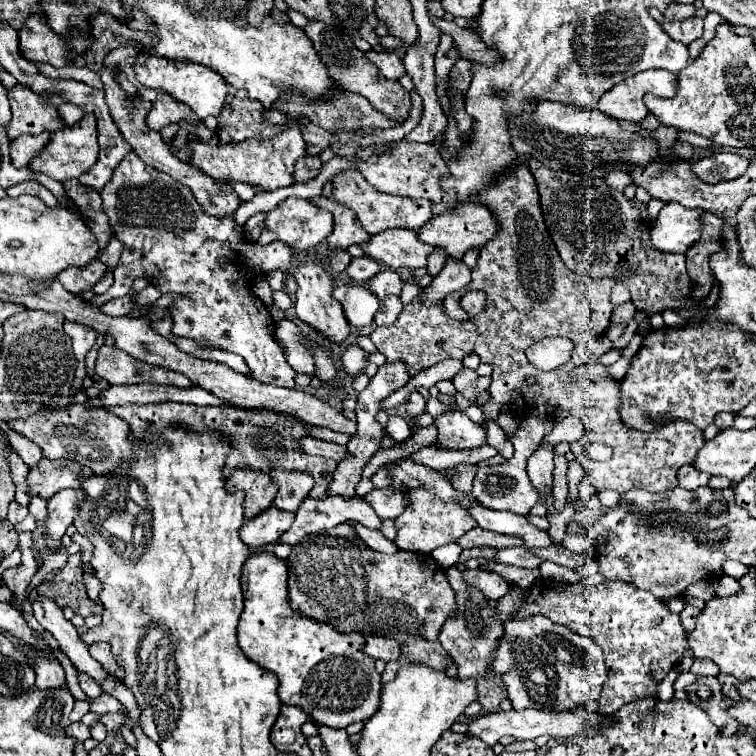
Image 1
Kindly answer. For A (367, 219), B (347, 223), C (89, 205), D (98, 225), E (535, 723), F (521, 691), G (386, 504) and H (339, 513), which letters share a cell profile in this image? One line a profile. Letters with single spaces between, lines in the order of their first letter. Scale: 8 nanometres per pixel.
A
B
C D
E
F
G
H

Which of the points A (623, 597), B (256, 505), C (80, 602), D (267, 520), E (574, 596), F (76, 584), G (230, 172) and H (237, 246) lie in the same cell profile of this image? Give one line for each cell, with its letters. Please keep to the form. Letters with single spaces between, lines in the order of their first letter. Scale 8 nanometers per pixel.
A E
B
C F
D
G
H

